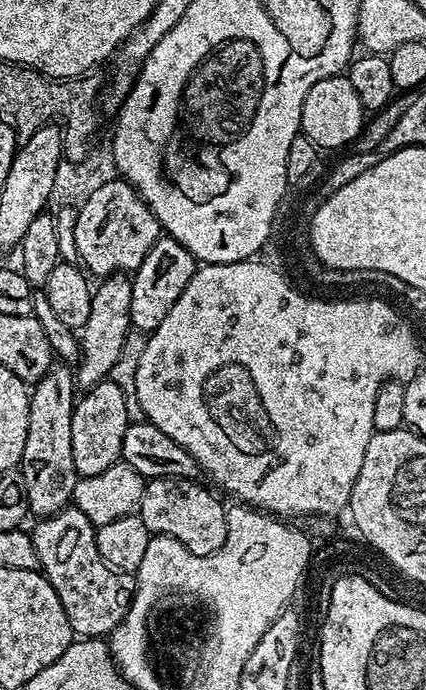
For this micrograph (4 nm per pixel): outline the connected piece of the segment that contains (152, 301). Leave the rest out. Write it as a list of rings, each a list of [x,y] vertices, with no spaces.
[[[164,234],[154,246],[150,246],[150,254],[142,258],[142,266],[138,266],[131,277],[132,293],[130,294],[130,318],[132,328],[137,332],[151,334],[158,326],[162,326],[162,318],[170,314],[170,306],[182,298],[182,290],[196,273],[198,261],[179,244],[173,236]]]

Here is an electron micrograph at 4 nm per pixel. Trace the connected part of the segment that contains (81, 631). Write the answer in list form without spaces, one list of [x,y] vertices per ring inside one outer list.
[[[69,506],[41,519],[30,535],[40,559],[40,568],[66,610],[73,633],[80,638],[104,638],[124,621],[132,597],[136,595],[136,577],[117,572],[98,554],[97,527],[82,510]]]

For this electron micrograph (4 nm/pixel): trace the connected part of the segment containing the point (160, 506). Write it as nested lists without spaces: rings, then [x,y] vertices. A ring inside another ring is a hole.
[[[148,480],[138,515],[152,536],[169,536],[182,546],[186,546],[199,556],[213,556],[218,547],[216,520],[223,521],[226,516],[226,504],[216,500],[217,493],[211,487],[203,488],[191,480]]]

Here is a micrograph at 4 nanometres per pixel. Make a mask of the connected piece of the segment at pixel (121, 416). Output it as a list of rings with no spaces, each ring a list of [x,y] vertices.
[[[109,378],[99,380],[93,388],[75,401],[70,422],[70,451],[74,453],[74,470],[77,477],[101,474],[120,462],[122,440],[129,421],[126,414],[126,397],[121,387]]]

